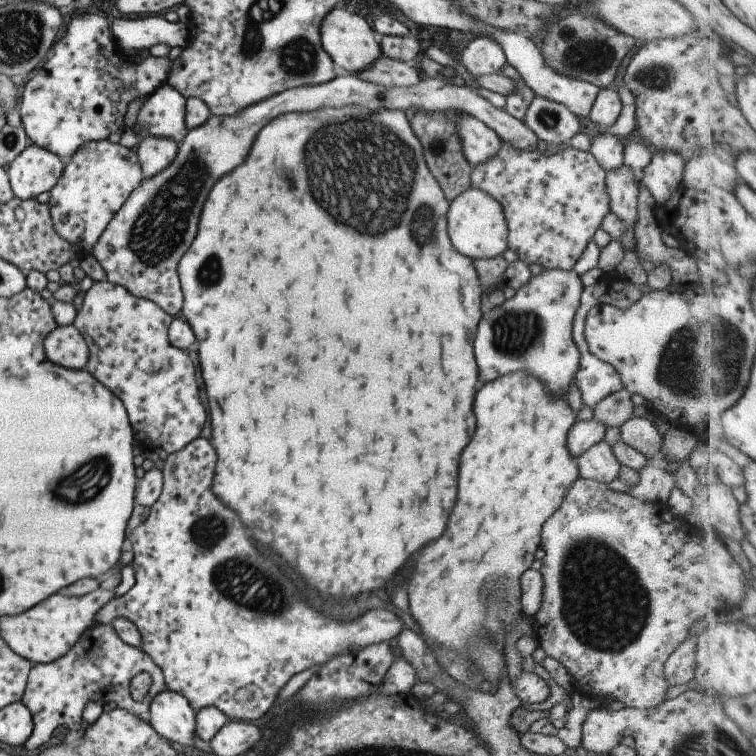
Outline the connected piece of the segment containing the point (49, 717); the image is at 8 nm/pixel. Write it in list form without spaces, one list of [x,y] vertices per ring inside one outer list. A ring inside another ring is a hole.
[[[95,624],[83,633],[79,641],[58,660],[46,664],[32,664],[25,689],[20,701],[29,710],[32,719],[32,732],[23,744],[27,750],[43,748],[51,744],[53,732],[63,728],[67,732],[77,732],[83,728],[82,713],[89,702],[101,706],[113,702],[117,708],[141,716],[147,714],[154,697],[166,690],[161,670],[141,649],[124,644],[110,624]],[[149,672],[153,684],[144,700],[133,701],[126,690],[131,674]]]

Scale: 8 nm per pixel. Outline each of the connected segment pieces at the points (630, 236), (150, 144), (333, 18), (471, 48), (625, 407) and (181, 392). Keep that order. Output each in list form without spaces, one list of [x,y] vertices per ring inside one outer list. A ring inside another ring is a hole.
[[[623,164],[615,171],[604,174],[604,186],[608,210],[624,225],[620,241],[623,251],[636,250],[634,227],[636,226],[637,184],[635,172]]]
[[[148,137],[141,139],[133,149],[145,179],[165,171],[177,155],[178,146],[172,139]]]
[[[333,8],[320,23],[319,33],[322,48],[332,64],[340,66],[353,76],[371,67],[382,55],[376,32],[369,28],[368,22],[365,22],[361,16],[351,14],[347,10]]]
[[[472,37],[461,50],[461,65],[473,77],[496,74],[506,64],[501,48],[486,37]]]
[[[625,390],[605,396],[592,411],[592,418],[605,429],[617,428],[632,416],[632,406],[629,406]]]
[[[107,280],[93,282],[81,300],[72,326],[84,339],[88,349],[84,370],[119,398],[125,408],[129,425],[136,438],[151,448],[161,448],[167,455],[177,453],[199,437],[207,414],[199,400],[195,366],[187,352],[174,348],[167,337],[173,318],[149,300],[132,296],[124,287]]]

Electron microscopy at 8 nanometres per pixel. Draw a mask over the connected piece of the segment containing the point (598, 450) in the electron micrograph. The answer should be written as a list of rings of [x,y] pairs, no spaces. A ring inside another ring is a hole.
[[[603,440],[591,445],[576,462],[578,476],[597,483],[609,483],[617,478],[621,466],[615,461],[610,448]]]

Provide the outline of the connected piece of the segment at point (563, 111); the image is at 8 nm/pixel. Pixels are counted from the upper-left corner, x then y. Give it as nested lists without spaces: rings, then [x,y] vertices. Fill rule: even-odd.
[[[533,97],[525,110],[524,125],[528,127],[541,145],[566,143],[579,133],[579,120],[563,105],[542,97]]]

